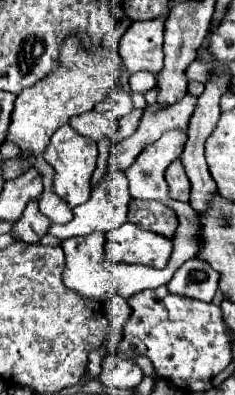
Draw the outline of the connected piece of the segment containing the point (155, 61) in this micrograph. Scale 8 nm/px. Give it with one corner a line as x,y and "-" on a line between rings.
153,20
153,22
133,22
131,28
123,34
121,40
121,58
123,58
123,66
129,74
135,74
139,70
147,70
151,74
159,74
161,66
163,66
163,50
161,50
161,42
163,42
163,22
161,20

